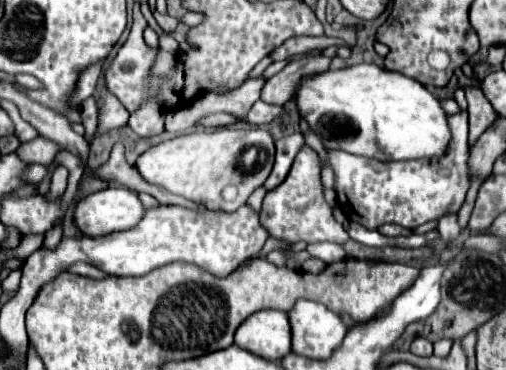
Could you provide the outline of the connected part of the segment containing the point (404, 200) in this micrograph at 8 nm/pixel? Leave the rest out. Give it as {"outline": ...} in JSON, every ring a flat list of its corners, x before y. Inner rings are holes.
{"outline":[[467,112,451,114,447,116,447,122,451,128,451,144,447,144,447,152,443,156,435,156,435,160,381,162,343,150,329,150,329,162,337,176,337,206,343,214,367,230,377,230,387,222,421,226,429,220,439,220,447,212,457,212,469,190]]}

